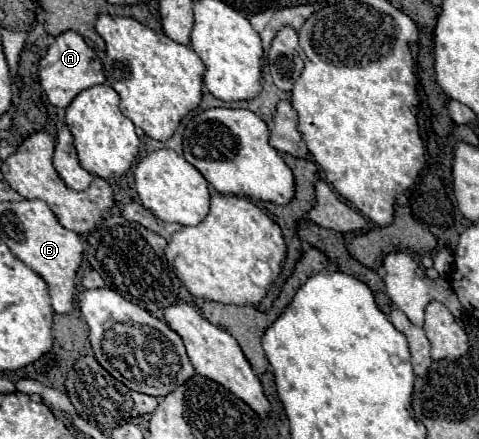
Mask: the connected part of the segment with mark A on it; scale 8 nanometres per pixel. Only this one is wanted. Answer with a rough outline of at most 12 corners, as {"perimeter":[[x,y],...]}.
{"perimeter":[[78,32],[56,36],[40,84],[58,108],[104,84],[104,68]]}

